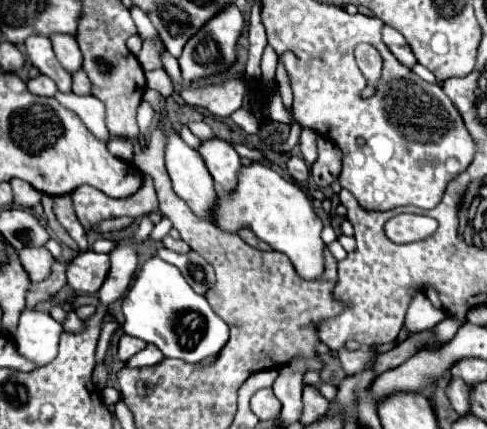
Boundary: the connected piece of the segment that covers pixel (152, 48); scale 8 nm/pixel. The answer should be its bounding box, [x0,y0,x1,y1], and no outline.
[138,36,164,68]

